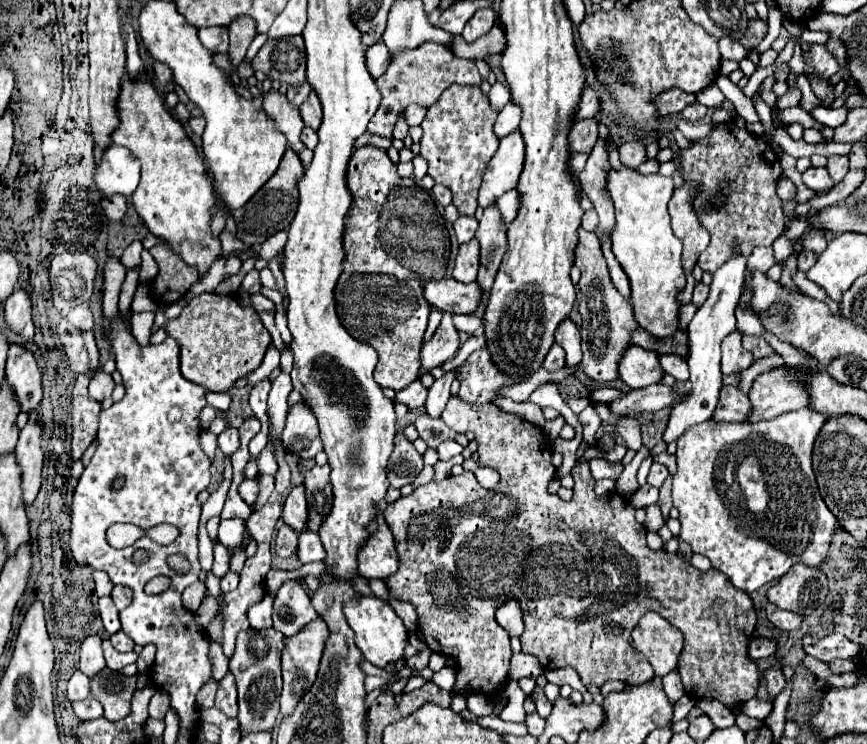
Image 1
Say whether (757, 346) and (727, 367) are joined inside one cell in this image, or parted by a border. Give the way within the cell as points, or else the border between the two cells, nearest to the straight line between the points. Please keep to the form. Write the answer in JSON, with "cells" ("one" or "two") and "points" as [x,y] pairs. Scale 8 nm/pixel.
{"cells":"two","points":[[743,335],[743,338],[741,338],[741,344],[743,344],[744,349],[747,349],[750,353],[752,353],[755,360]]}

